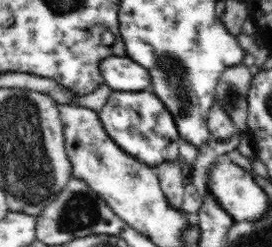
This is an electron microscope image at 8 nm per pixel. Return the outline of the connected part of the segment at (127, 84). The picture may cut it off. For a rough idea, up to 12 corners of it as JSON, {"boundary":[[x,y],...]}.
{"boundary":[[129,56],[99,63],[115,91],[145,91],[151,76]]}

